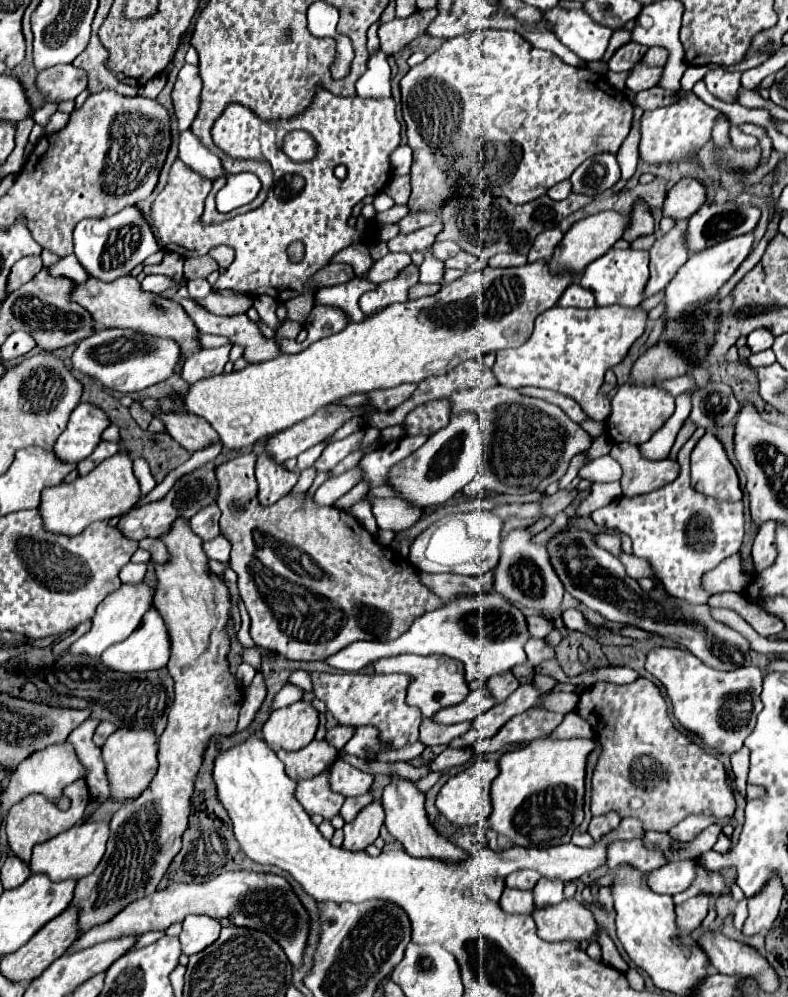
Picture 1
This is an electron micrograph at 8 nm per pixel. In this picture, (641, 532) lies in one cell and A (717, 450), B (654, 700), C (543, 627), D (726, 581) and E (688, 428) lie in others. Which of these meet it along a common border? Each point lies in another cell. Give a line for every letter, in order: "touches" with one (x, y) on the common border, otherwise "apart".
A: touches (697, 489)
B: apart
C: apart
D: touches (713, 569)
E: touches (684, 442)

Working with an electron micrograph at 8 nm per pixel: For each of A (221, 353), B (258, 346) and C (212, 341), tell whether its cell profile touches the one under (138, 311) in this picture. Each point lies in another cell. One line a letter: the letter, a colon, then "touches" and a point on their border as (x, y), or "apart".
A: touches (189, 355)
B: touches (188, 315)
C: touches (198, 341)

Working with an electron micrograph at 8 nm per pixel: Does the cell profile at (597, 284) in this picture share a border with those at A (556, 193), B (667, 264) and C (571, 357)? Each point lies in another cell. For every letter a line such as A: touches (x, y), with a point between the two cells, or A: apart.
A: apart
B: touches (648, 273)
C: touches (608, 305)

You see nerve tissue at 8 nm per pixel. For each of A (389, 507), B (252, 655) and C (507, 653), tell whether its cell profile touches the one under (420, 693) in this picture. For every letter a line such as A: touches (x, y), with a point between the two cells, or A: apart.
A: apart
B: apart
C: touches (413, 653)

